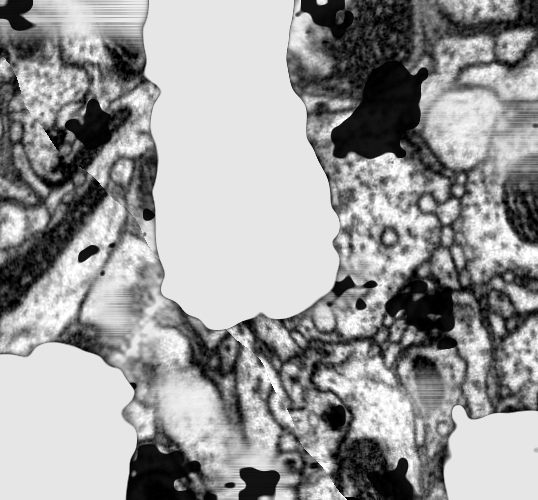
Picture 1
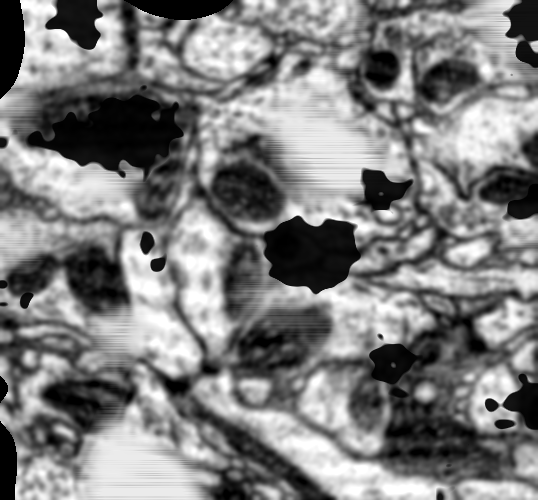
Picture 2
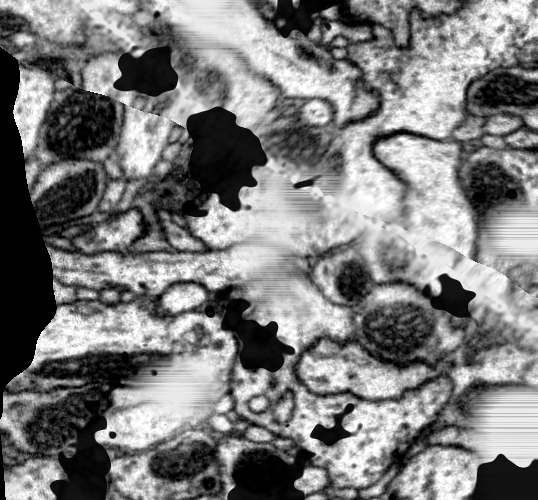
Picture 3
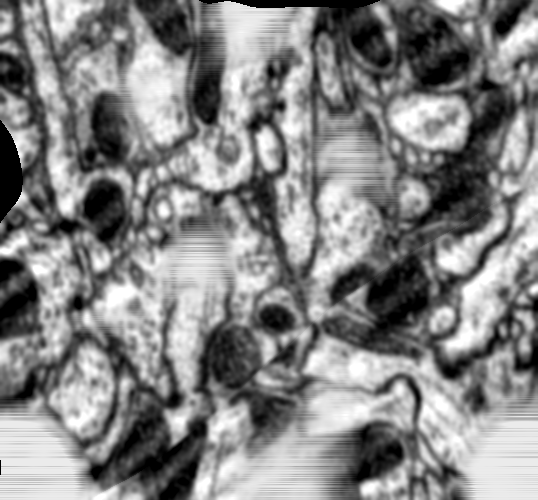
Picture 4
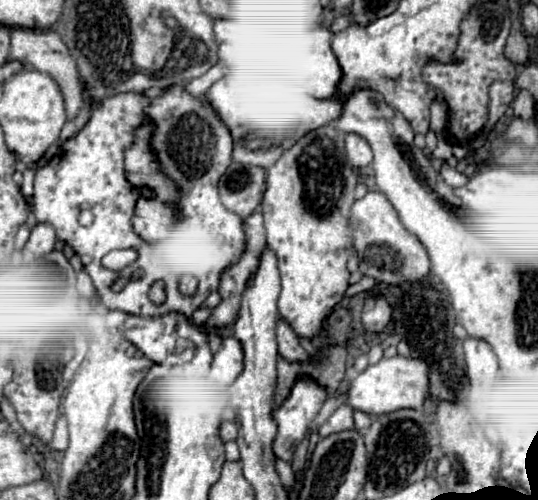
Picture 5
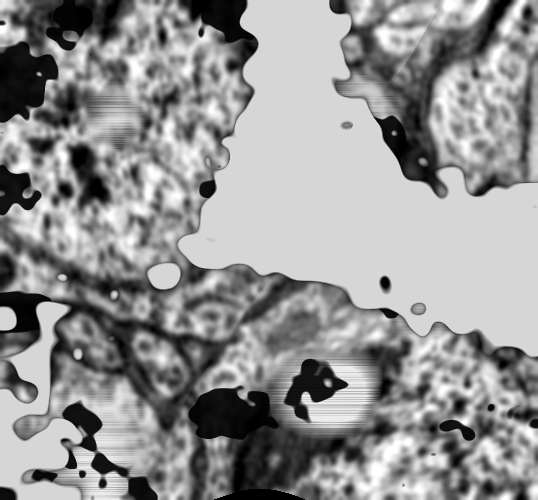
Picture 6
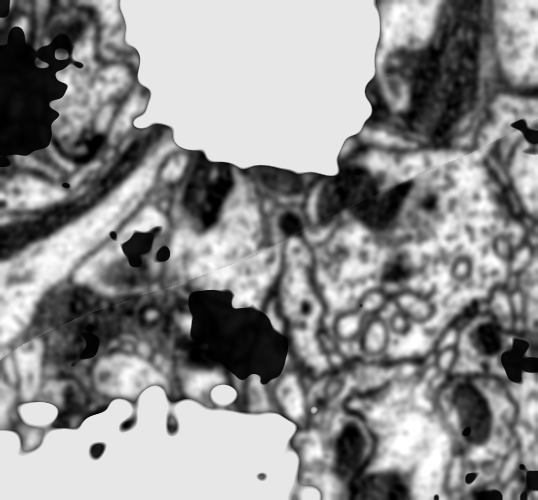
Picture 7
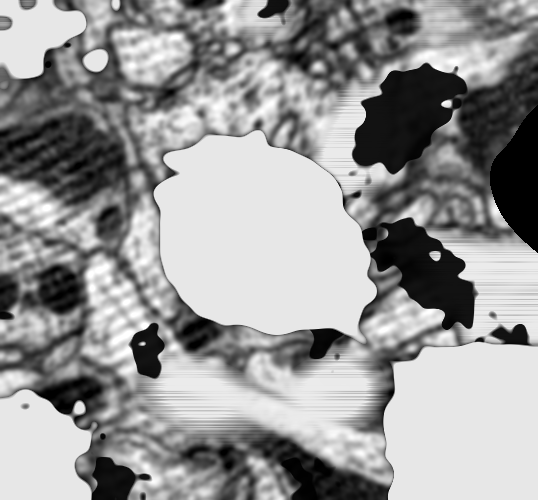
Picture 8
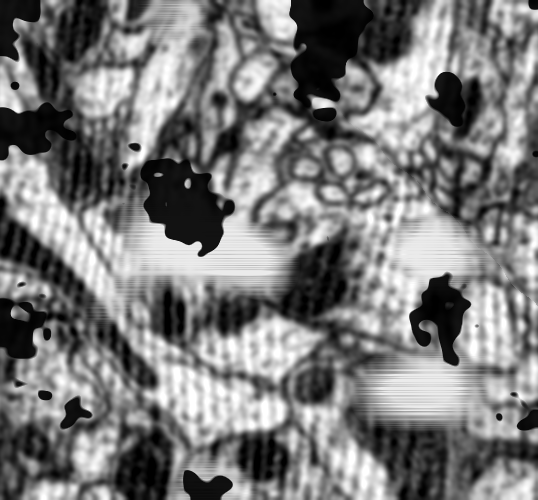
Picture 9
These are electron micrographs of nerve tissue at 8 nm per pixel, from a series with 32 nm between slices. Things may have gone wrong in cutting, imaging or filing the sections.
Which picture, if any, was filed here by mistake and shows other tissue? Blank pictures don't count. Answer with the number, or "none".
6

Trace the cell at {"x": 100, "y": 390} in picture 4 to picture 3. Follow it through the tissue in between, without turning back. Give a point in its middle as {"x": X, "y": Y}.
{"x": 442, "y": 480}

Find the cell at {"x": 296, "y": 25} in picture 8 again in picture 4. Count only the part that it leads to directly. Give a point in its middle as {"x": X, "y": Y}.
{"x": 99, "y": 253}

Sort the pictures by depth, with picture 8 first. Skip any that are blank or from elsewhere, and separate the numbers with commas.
8, 9, 1, 7, 2, 5, 3, 4

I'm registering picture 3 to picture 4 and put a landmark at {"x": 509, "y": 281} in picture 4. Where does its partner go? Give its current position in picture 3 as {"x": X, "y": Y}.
{"x": 293, "y": 47}

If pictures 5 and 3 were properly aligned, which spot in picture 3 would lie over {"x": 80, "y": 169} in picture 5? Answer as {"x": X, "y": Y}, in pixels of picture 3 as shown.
{"x": 380, "y": 439}

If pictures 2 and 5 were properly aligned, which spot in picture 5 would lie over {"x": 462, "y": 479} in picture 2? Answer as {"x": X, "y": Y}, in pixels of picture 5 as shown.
{"x": 465, "y": 348}

